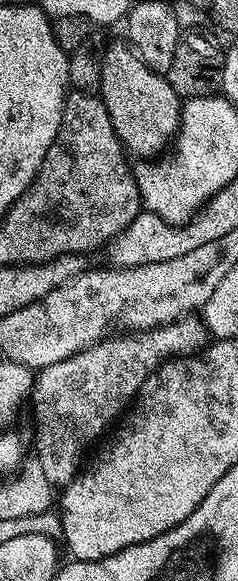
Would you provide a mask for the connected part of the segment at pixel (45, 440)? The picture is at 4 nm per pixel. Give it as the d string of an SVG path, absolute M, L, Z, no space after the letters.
M195 315L181 316L171 322L161 324L159 328L150 328L146 332L120 335L124 336L114 337L113 335L111 338L105 338L99 344L93 344L91 348L82 350L62 362L54 362L35 373L30 393L31 403L36 403L34 460L42 466L42 474L46 474L46 478L54 486L67 486L76 477L86 460L84 451L108 427L111 429L121 419L122 413L136 399L136 391L142 386L142 382L146 382L148 375L170 359L199 352L210 340L209 330L203 319Z

